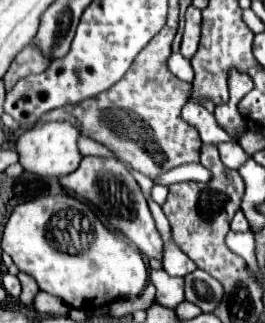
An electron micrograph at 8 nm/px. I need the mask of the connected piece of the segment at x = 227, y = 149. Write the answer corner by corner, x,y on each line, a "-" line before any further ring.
226,142
226,144
220,144
218,146
218,152
222,156
222,162
228,166
228,168
238,168
246,158
248,154
242,152
242,148
238,144
232,144
232,142

